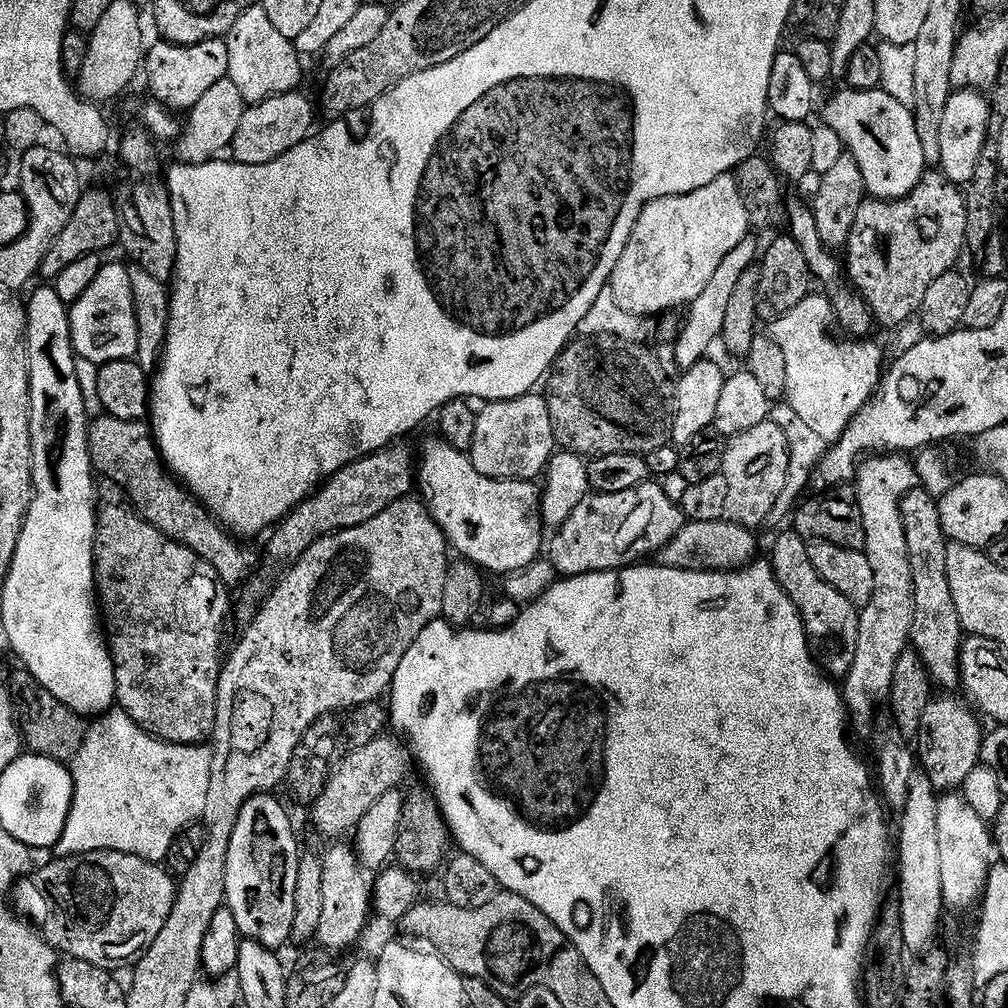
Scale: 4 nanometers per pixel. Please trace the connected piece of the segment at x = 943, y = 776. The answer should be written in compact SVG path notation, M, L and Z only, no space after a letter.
M952 694L941 696L944 696L941 700L940 697L932 699L926 706L926 714L922 714L922 726L918 733L918 764L937 793L952 794L960 790L970 772L981 765L980 751L986 732L980 729L981 717L963 699L955 700Z

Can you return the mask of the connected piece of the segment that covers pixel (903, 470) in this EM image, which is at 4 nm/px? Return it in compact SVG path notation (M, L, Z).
M877 454L865 459L856 470L854 495L862 510L862 526L866 526L864 551L870 558L870 567L874 569L874 598L865 608L859 609L858 654L854 654L854 666L843 681L842 695L848 708L849 717L860 728L868 728L876 716L876 707L887 701L892 695L894 668L898 658L909 651L914 626L914 578L910 574L910 554L906 550L906 530L902 526L902 502L918 486L916 465L904 454Z

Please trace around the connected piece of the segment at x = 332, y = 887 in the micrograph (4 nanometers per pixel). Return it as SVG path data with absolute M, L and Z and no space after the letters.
M336 842L329 848L332 849L322 856L323 909L315 939L322 947L329 948L332 952L344 952L351 944L359 942L360 935L368 924L373 881L369 873L360 867L360 859L349 845L347 848L344 842Z

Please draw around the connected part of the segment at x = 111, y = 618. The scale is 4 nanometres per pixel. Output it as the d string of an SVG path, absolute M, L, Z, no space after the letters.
M101 479L98 484L96 501L96 594L99 607L102 609L102 624L106 629L108 651L112 653L114 678L116 679L116 704L119 711L125 712L144 732L149 732L157 740L165 740L167 744L203 745L211 737L216 725L216 699L218 698L218 682L220 669L226 652L220 647L224 644L224 636L220 631L228 620L229 589L225 588L220 575L209 566L198 554L186 550L178 542L166 538L154 526L150 526L136 513L136 509L125 503L124 492L114 482Z

